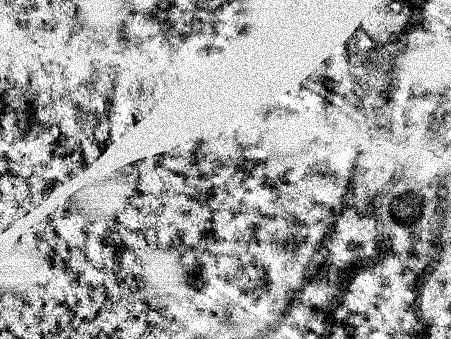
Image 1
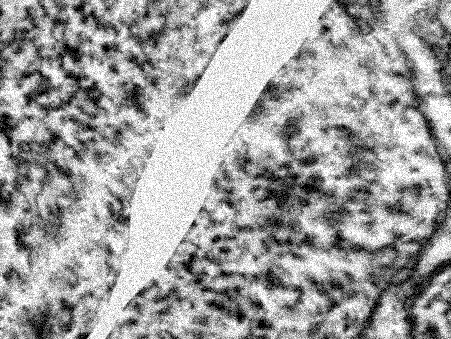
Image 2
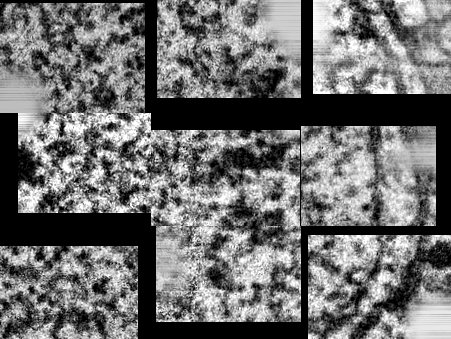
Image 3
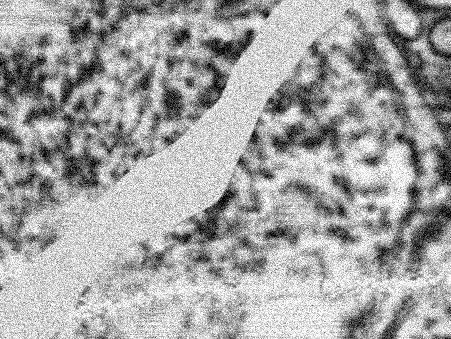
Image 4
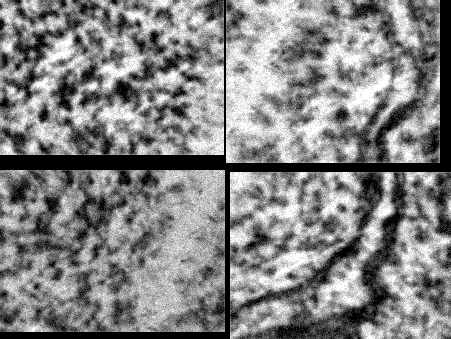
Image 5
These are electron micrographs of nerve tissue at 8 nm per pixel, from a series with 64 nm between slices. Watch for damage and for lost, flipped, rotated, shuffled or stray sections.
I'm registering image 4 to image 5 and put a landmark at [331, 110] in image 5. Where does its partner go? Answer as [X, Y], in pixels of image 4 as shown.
[362, 203]

